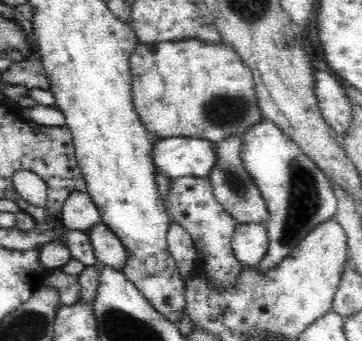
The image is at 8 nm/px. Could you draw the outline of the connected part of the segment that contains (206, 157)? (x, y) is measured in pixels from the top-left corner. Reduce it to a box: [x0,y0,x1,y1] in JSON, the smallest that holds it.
[152,137,215,181]

